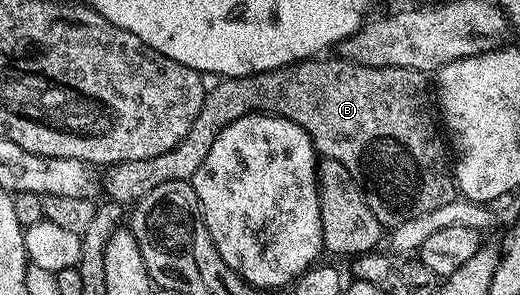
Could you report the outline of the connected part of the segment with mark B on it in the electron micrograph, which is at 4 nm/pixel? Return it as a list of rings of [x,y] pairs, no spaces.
[[[303,61],[297,65],[277,67],[274,71],[261,71],[255,75],[219,78],[215,82],[218,84],[207,90],[204,105],[185,142],[168,153],[162,153],[160,157],[111,163],[103,170],[106,171],[102,175],[105,198],[112,203],[133,205],[139,203],[148,193],[152,193],[156,185],[164,185],[164,181],[193,180],[196,169],[200,169],[204,157],[208,157],[208,149],[212,149],[212,141],[216,141],[218,134],[228,125],[232,125],[232,121],[255,113],[282,115],[302,126],[310,134],[319,156],[326,158],[327,155],[328,158],[335,159],[342,166],[339,168],[355,179],[366,192],[366,200],[372,213],[383,225],[397,225],[410,218],[421,217],[424,213],[448,205],[456,198],[452,159],[451,156],[450,159],[446,156],[448,143],[436,118],[432,87],[431,84],[430,87],[426,84],[427,72],[403,67],[365,67],[357,61],[312,62],[316,61]]]

